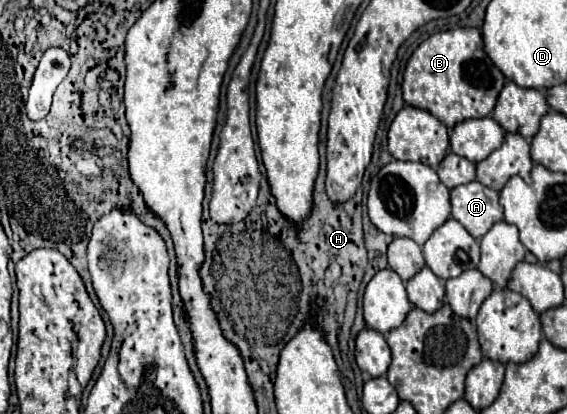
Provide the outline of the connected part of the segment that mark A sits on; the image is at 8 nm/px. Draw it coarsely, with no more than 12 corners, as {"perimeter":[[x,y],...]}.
{"perimeter":[[475,182],[451,190],[453,218],[473,238],[503,220],[499,192]]}

